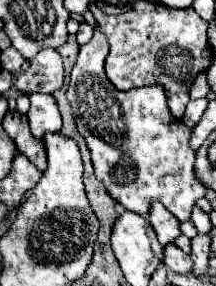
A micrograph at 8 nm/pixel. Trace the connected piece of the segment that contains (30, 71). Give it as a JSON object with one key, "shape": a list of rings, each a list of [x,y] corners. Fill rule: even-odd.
{"shape":[[[40,50],[34,58],[30,58],[20,72],[20,86],[24,94],[52,94],[64,82],[64,66],[62,58],[56,50]]]}

